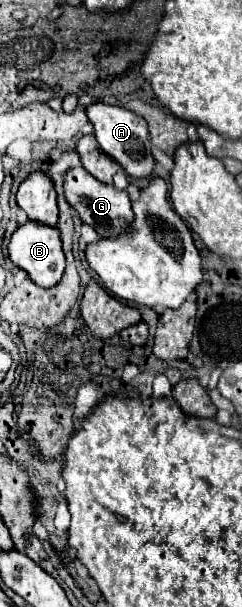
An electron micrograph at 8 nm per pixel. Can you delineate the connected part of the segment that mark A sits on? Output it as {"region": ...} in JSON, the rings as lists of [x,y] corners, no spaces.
{"region":[[[93,102],[85,108],[89,122],[95,126],[95,136],[99,138],[99,146],[105,154],[109,154],[113,160],[121,162],[125,172],[133,178],[145,178],[153,172],[153,154],[151,154],[151,144],[149,144],[149,132],[145,120],[121,106],[107,106],[103,102]]]}

